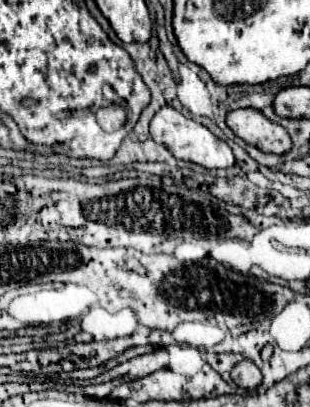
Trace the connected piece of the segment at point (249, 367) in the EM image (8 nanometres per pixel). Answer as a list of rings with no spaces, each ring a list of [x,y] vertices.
[[[243,359],[241,363],[237,363],[237,367],[233,367],[231,371],[231,379],[237,387],[245,387],[245,389],[255,389],[261,383],[261,371],[257,369],[257,365],[249,359]]]

